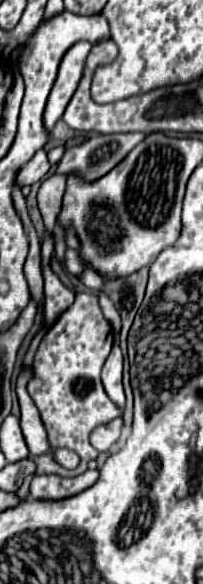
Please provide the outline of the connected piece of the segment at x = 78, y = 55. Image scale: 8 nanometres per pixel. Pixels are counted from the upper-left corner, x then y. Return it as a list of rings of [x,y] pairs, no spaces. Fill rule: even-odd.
[[[78,42],[78,44],[70,46],[68,52],[64,54],[60,68],[58,68],[58,78],[54,82],[54,88],[52,88],[48,104],[46,104],[44,124],[48,130],[54,128],[54,124],[62,118],[72,94],[76,92],[90,48],[92,48],[90,42]]]

